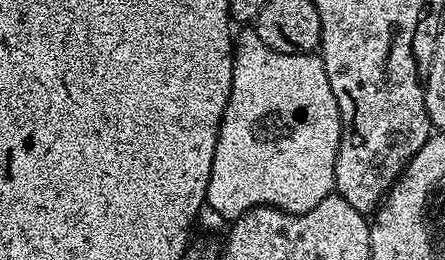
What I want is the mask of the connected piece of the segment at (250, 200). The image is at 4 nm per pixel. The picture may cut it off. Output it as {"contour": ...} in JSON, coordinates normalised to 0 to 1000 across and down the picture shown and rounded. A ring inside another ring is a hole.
{"contour":[[[573,112],[539,115],[546,119],[539,131],[535,119],[526,150],[524,338],[492,481],[463,788],[508,846],[539,838],[580,792],[618,792],[652,823],[683,823],[712,800],[753,723],[757,569],[771,504],[757,369],[748,369],[739,292],[730,292],[730,246],[715,204],[622,200],[578,138]]]}

